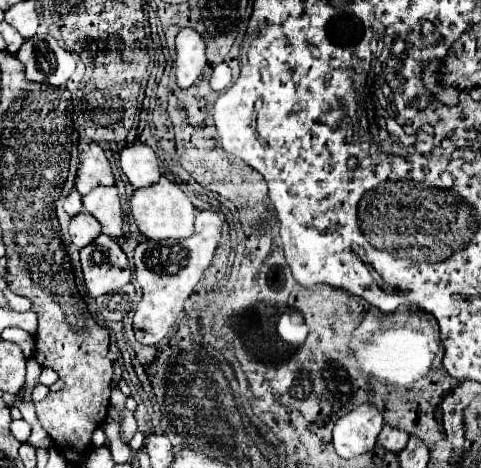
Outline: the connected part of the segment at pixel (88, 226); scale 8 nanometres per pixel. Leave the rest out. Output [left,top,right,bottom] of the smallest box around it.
[69,213,101,249]

